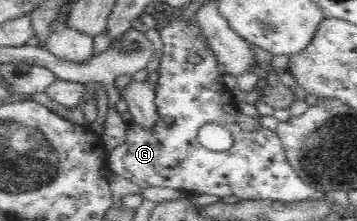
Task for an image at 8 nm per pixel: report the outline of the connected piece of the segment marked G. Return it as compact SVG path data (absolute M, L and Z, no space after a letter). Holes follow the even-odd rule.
M182 20L167 22L160 31L163 39L163 56L160 61L160 78L156 85L155 101L159 113L156 131L144 131L140 125L130 123L126 130L126 141L115 149L108 158L110 171L130 179L140 188L158 186L182 189L185 194L198 191L202 194L217 195L220 198L236 195L242 200L272 200L290 203L302 199L327 197L322 192L312 190L308 184L292 169L285 149L276 130L260 127L255 131L244 131L236 117L238 102L234 91L228 89L217 69L217 59L202 37L197 23L183 24ZM204 124L216 124L231 131L233 146L228 151L215 152L204 147L197 138L199 129Z

